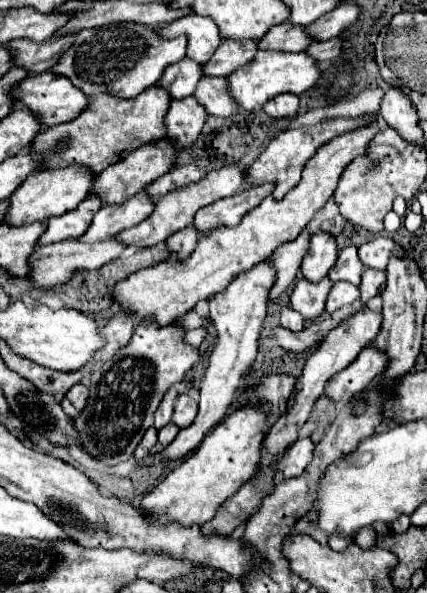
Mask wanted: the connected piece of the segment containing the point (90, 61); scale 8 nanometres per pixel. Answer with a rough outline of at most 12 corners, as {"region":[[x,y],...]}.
{"region":[[138,22],[80,30],[52,68],[88,96],[134,98],[188,38]]}

